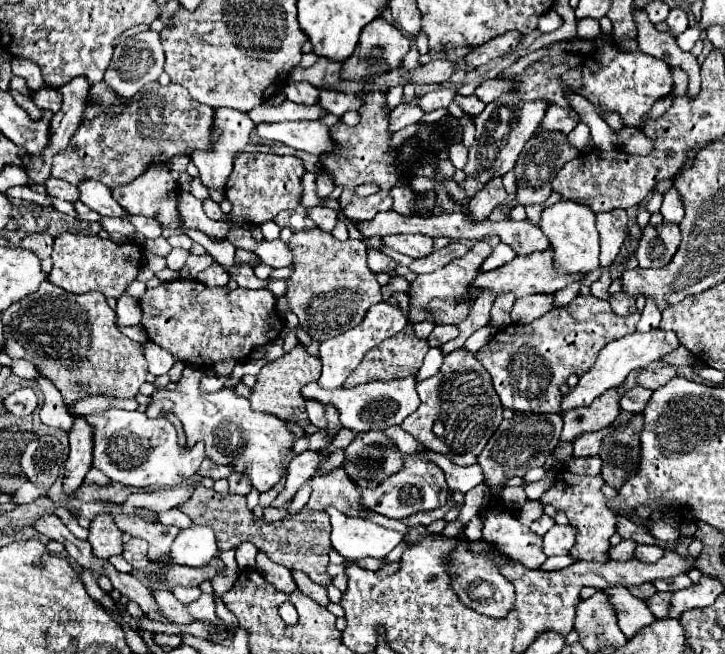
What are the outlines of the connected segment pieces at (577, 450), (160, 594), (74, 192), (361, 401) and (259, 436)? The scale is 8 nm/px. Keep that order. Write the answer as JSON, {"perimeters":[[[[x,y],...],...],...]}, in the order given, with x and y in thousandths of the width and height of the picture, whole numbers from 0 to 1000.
{"perimeters":[[[[841,650],[841,653],[836,653],[836,656],[830,656],[830,659],[822,659],[822,662],[808,662],[808,665],[803,665],[803,668],[797,668],[794,674],[792,674],[792,699],[808,699],[808,696],[825,696],[825,690],[828,690],[828,674],[830,674],[830,668],[836,665],[836,662],[841,662],[847,653]]],[[[212,904],[212,916],[215,922],[221,925],[221,931],[226,934],[226,940],[237,950],[237,953],[248,953],[248,956],[257,956],[257,953],[265,953],[268,943],[259,937],[259,931],[237,910],[237,904]]],[[[66,274],[63,280],[63,292],[69,301],[77,301],[77,304],[88,304],[94,310],[105,310],[108,307],[108,289],[91,277],[83,277],[83,274]]],[[[541,580],[541,583],[510,583],[494,592],[466,592],[461,598],[444,595],[439,586],[425,586],[417,592],[417,607],[439,613],[444,619],[458,619],[466,628],[472,656],[483,659],[510,659],[552,650],[566,631],[579,622],[579,607],[574,601],[574,580]]],[[[257,558],[254,573],[243,598],[218,598],[210,604],[204,619],[207,639],[225,638],[240,631],[257,659],[259,683],[268,683],[270,674],[284,680],[284,699],[298,711],[317,711],[326,723],[342,726],[348,745],[356,754],[364,754],[386,739],[394,726],[400,705],[406,702],[406,665],[378,635],[348,628],[342,610],[326,607],[320,595],[303,595],[298,601],[279,601],[276,583],[279,567],[273,561]]]]}

